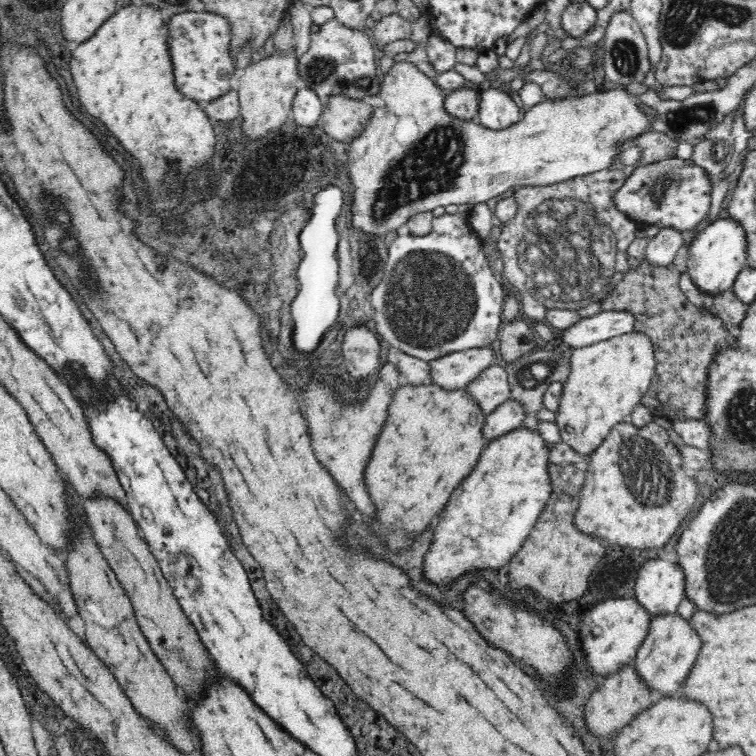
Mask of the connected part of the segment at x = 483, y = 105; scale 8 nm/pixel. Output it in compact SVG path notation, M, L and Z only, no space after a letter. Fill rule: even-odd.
M488 85L480 93L476 121L489 129L502 130L520 122L524 109L505 87Z

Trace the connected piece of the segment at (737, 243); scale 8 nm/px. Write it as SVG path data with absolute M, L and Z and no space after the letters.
M718 219L701 229L688 246L687 273L702 293L718 295L733 288L738 274L749 267L746 231L735 220Z

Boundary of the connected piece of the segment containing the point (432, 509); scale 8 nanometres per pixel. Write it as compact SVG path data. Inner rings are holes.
M430 383L408 384L394 391L388 420L378 436L372 460L366 468L368 492L376 505L376 518L370 526L376 531L378 539L389 546L389 550L408 552L411 542L444 510L452 490L472 472L487 445L482 433L484 420L486 415L481 412L476 399L468 395L466 388L448 390Z

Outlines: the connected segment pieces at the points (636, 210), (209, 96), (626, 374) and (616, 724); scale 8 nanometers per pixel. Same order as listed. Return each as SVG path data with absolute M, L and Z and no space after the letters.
M668 158L654 164L637 165L633 173L615 192L615 207L633 221L648 222L658 228L674 228L677 231L692 230L710 212L712 184L707 172L691 160Z
M210 11L202 12L181 12L176 13L168 20L168 51L172 57L172 67L174 67L174 81L180 93L184 93L188 99L194 99L204 104L211 100L220 98L227 94L230 88L230 78L234 76L234 59L230 55L230 27L228 20Z
M631 331L592 346L571 349L569 354L570 372L568 372L568 380L562 383L560 407L554 422L559 428L564 443L572 447L574 452L582 456L586 454L590 456L619 422L630 418L634 409L642 402L642 396L647 394L656 368L654 349L652 340L644 332Z
M626 664L604 678L604 682L600 682L597 688L598 690L592 692L590 700L584 706L584 719L588 731L598 737L614 736L613 733L617 729L626 727L637 714L657 701L654 693L650 692L650 687L642 681L642 677L632 664Z

